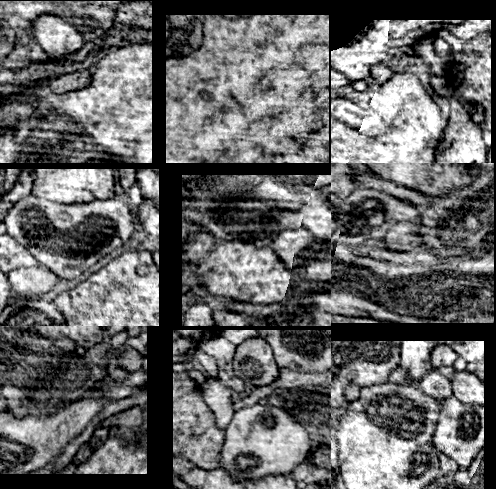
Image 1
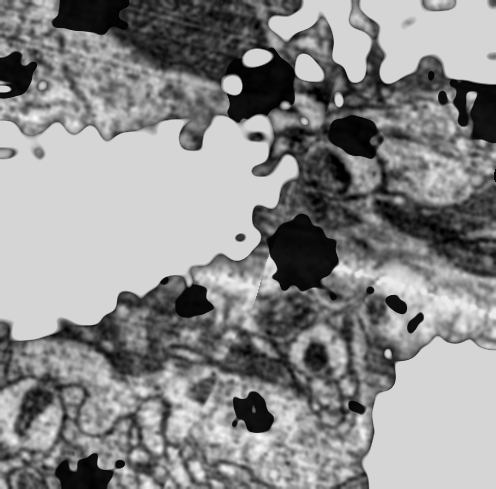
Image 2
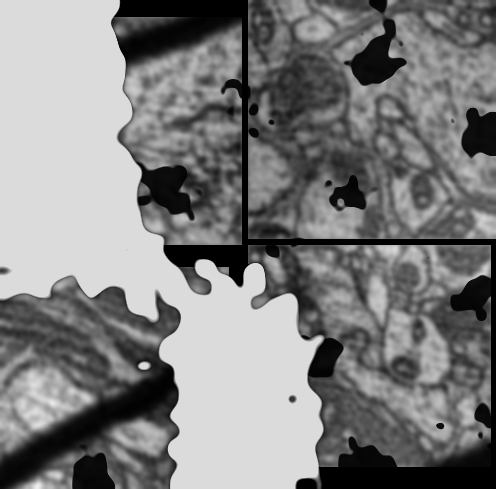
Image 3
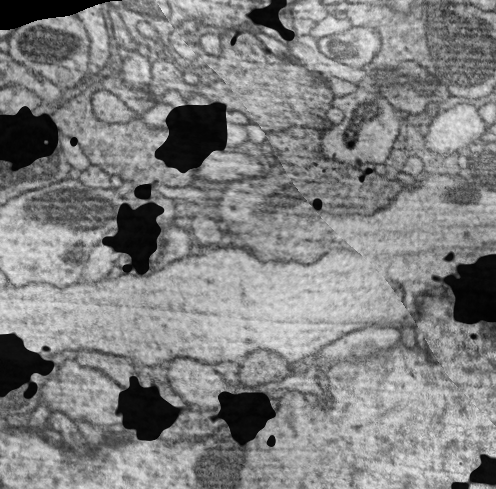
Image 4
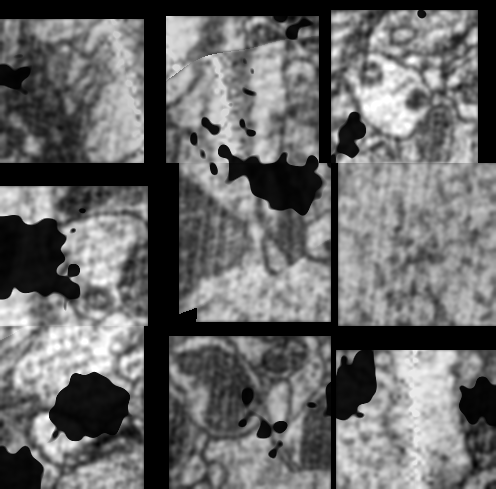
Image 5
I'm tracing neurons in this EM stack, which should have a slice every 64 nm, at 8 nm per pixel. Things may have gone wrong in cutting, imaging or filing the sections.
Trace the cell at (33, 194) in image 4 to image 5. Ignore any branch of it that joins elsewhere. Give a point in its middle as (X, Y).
(114, 263)

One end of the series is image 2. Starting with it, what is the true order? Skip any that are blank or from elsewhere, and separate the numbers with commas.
2, 3, 1, 5, 4

